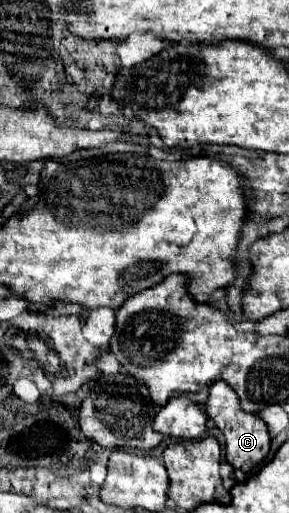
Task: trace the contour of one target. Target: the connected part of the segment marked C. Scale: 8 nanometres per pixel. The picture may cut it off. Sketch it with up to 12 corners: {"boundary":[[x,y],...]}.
{"boundary":[[213,383],[207,415],[225,435],[225,459],[253,469],[269,453],[267,425]]}

